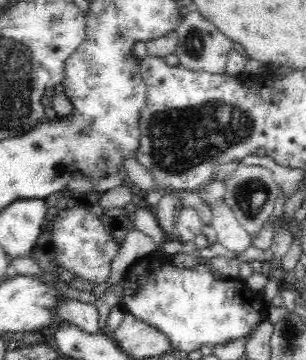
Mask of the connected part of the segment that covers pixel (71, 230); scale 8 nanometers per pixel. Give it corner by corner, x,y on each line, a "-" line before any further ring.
68,208
61,210
53,224
52,244
55,249
56,260
60,268
71,272
74,277
86,280
91,284
106,282
111,273
111,264
119,253
122,242
112,236
92,208

